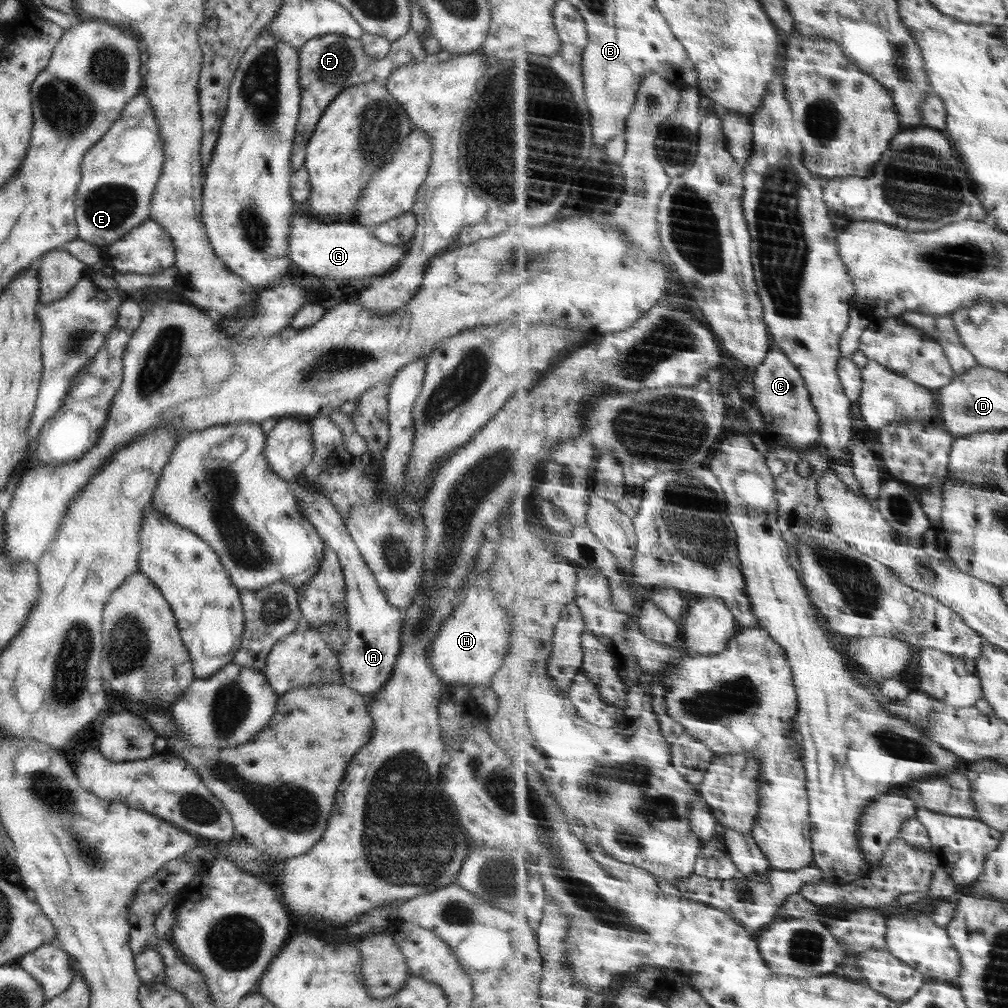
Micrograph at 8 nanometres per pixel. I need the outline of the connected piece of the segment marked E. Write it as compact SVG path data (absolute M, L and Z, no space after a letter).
M140 92L124 106L122 114L104 136L82 158L82 180L78 184L76 192L75 220L78 227L78 236L82 240L96 247L112 244L112 242L128 234L130 230L141 226L150 216L150 202L154 188L158 184L158 178L162 174L166 156L164 154L164 141L160 137L160 127L154 115L154 107L145 92Z

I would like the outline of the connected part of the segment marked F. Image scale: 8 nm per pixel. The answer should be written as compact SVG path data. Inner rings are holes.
M410 29L398 42L392 44L390 52L380 62L370 58L364 52L360 39L350 38L346 35L325 34L307 40L299 49L300 70L298 70L298 76L302 94L300 94L300 112L298 124L296 124L297 134L294 136L294 146L292 146L290 158L292 170L297 171L304 167L308 140L312 138L324 109L342 90L366 82L377 80L384 82L400 64L426 60L428 54L422 45L424 39L425 36Z

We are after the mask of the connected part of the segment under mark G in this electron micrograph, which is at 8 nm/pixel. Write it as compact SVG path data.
M293 214L291 218L288 258L294 270L304 270L314 276L328 278L372 278L388 273L406 256L407 243L382 243L370 231L354 222L320 221L310 214Z

